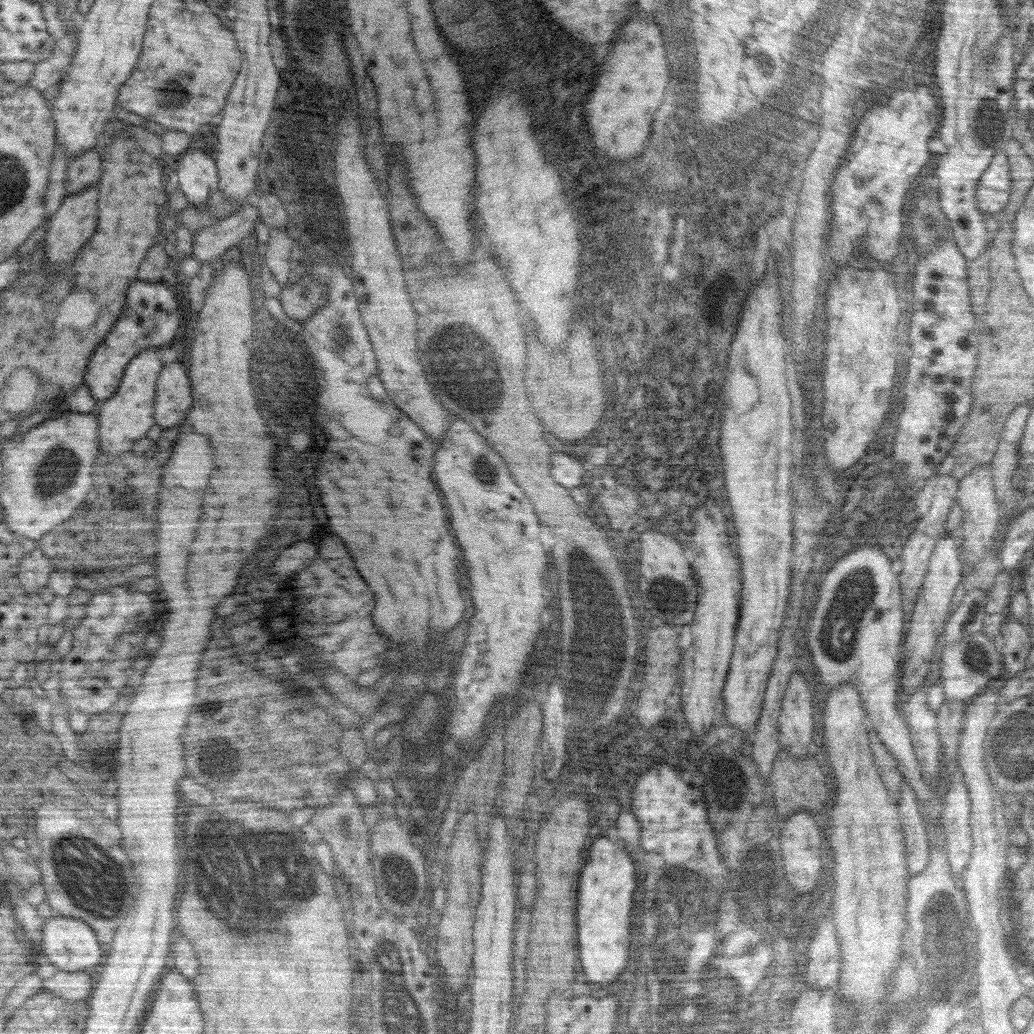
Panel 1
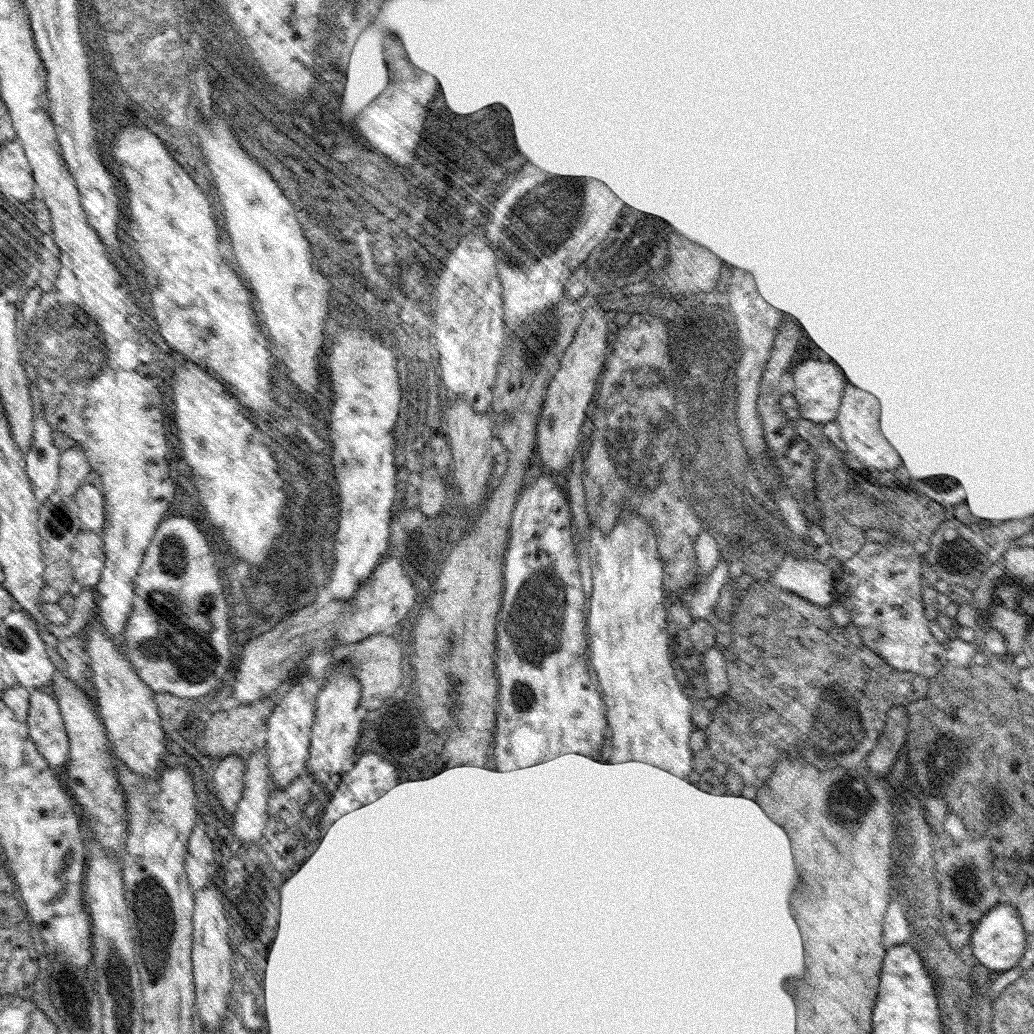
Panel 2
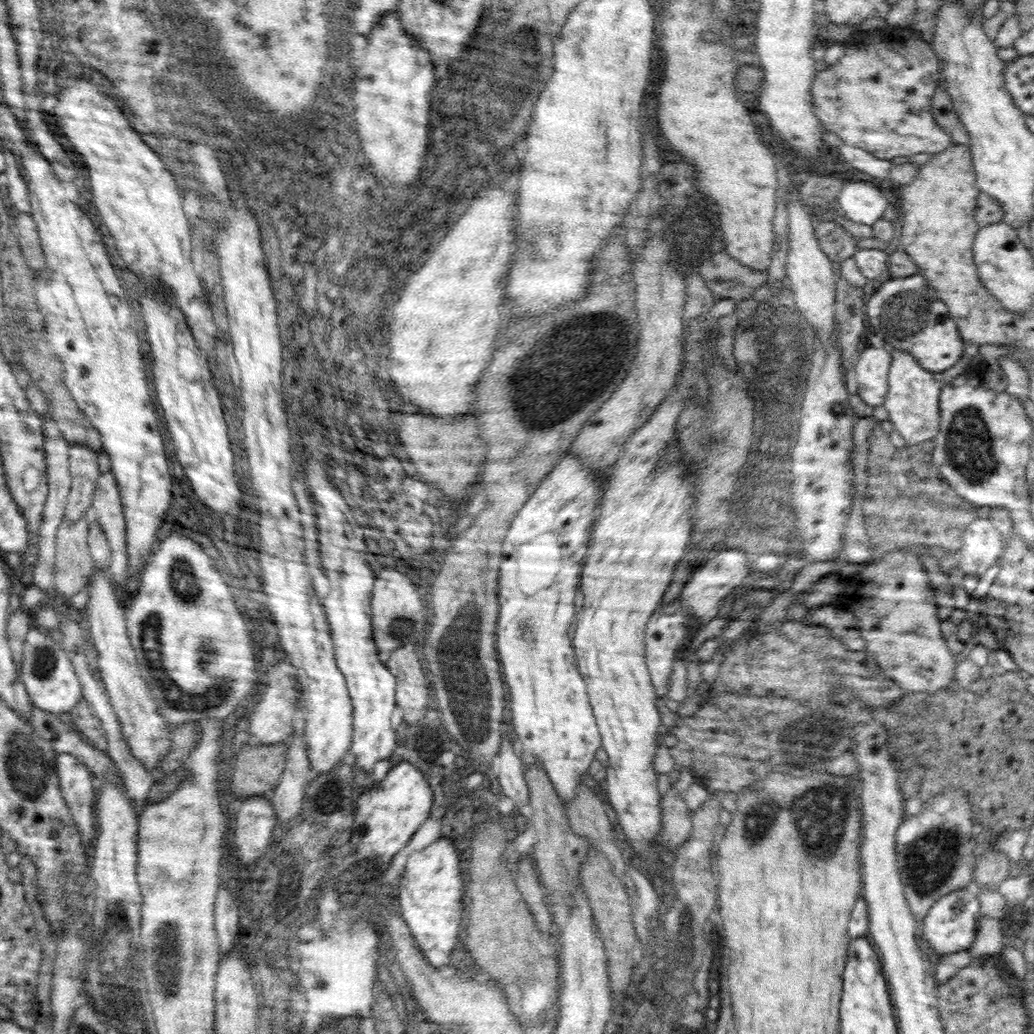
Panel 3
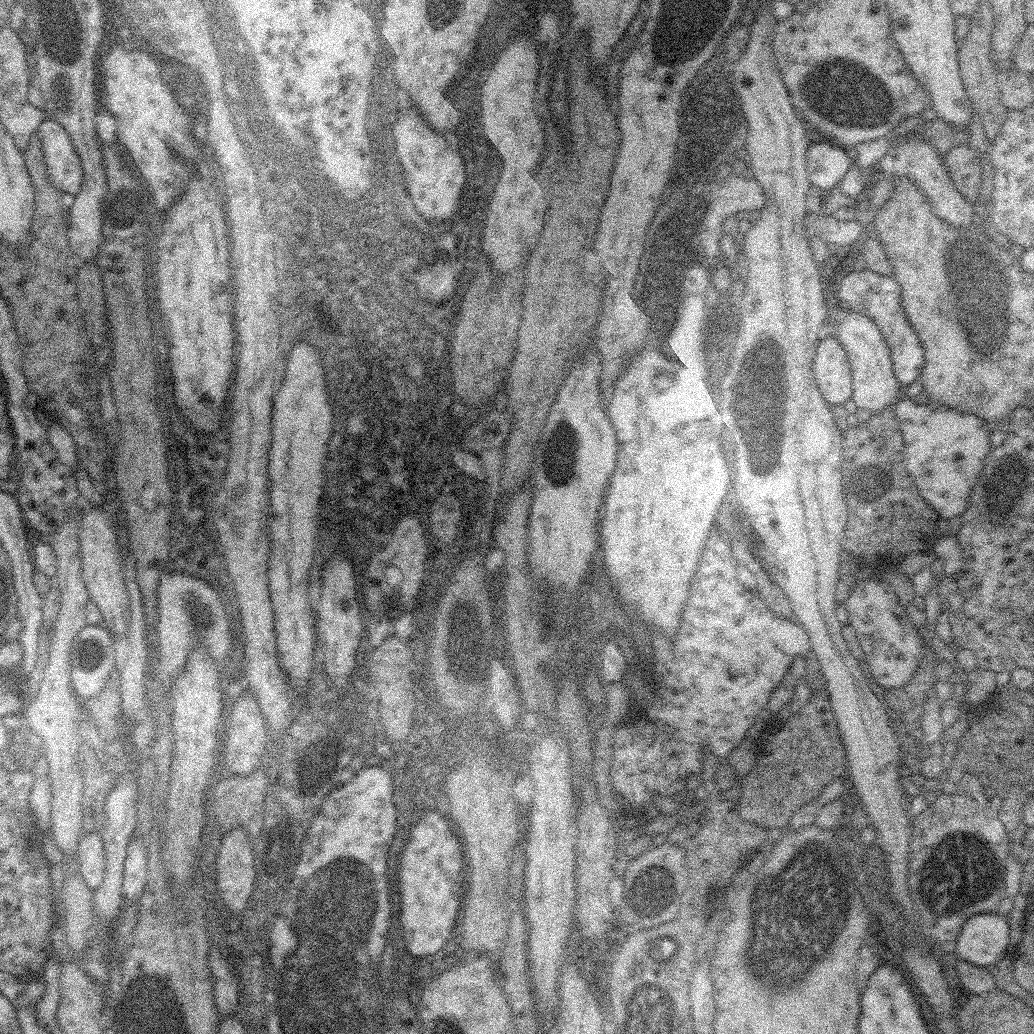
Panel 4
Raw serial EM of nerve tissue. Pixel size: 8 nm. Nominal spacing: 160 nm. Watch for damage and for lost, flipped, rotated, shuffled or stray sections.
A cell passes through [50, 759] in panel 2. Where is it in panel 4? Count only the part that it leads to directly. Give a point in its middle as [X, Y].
[92, 861]

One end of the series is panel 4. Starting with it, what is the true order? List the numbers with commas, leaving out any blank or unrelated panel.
4, 1, 3, 2

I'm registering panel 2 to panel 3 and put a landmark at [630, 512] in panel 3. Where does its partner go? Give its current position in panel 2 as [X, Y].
[600, 493]

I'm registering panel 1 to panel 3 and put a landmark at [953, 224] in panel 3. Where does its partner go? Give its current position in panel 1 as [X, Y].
[119, 207]

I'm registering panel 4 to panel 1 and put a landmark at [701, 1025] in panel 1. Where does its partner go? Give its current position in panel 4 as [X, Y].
[322, 1015]

